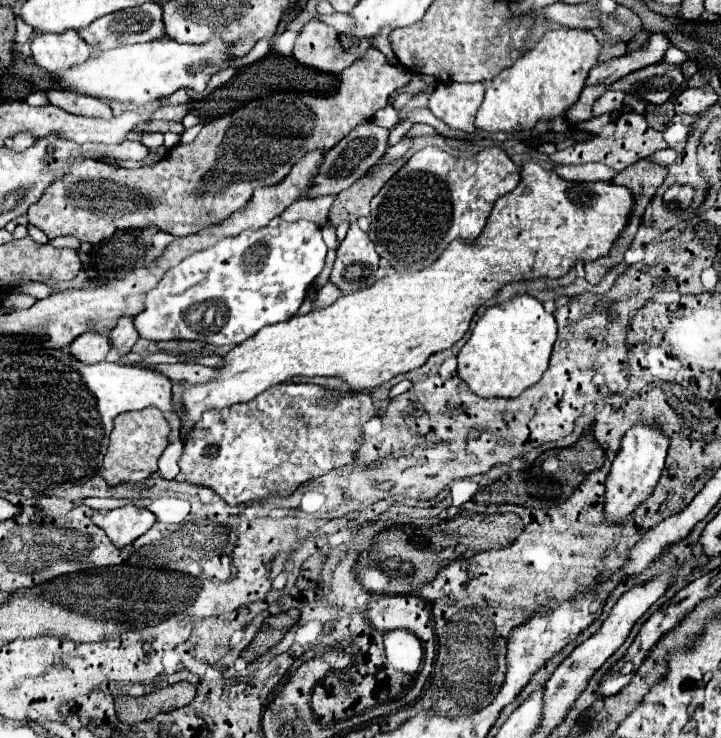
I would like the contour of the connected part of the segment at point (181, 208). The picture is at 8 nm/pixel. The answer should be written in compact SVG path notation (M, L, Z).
M368 48L366 54L364 54L360 60L356 60L352 66L348 66L348 68L342 72L342 88L340 88L338 94L332 94L332 96L312 96L312 94L300 94L300 92L282 92L282 94L274 94L274 96L268 96L268 98L252 100L252 102L248 102L246 106L238 108L238 110L232 112L232 114L226 114L226 116L220 116L220 118L210 120L190 144L178 144L178 146L170 148L168 156L166 156L164 160L160 160L158 164L154 164L154 166L116 168L116 166L110 164L110 162L80 160L80 158L76 160L76 158L72 158L72 160L70 160L68 172L66 172L60 180L54 180L54 182L48 186L48 190L44 192L44 196L42 196L36 204L32 204L32 206L28 208L28 214L26 214L26 216L28 216L28 222L34 224L36 228L40 228L50 240L56 238L56 236L74 236L74 238L78 238L80 242L88 242L88 244L100 244L104 238L112 236L116 230L122 230L122 228L148 228L148 226L158 226L160 230L170 232L170 234L174 234L174 236L198 234L198 232L202 232L202 230L208 228L208 226L214 226L214 224L224 222L230 214L234 214L234 212L238 212L240 208L244 208L244 206L250 202L250 198L252 198L252 194L254 194L256 188L264 188L264 186L272 186L272 184L282 182L284 176L288 176L288 172L292 170L292 166L294 166L296 162L300 162L308 152L312 152L312 150L330 150L330 148L332 148L334 144L338 144L352 128L356 128L358 124L364 124L364 122L372 120L374 112L386 106L388 96L390 96L394 90L406 86L410 80L412 80L412 72L408 72L406 68L398 68L398 66L388 64L386 56L384 56L380 50Z

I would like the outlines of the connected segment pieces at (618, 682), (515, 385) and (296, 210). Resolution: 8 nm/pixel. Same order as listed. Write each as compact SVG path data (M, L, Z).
M608 672L608 676L604 678L604 684L602 684L602 690L596 694L598 698L602 698L602 696L612 696L612 694L616 694L618 690L622 690L628 682L632 680L632 676L622 676L622 674L614 674L614 672Z
M518 296L506 304L496 308L488 308L486 314L476 322L468 342L462 346L458 354L458 376L468 384L468 388L482 398L518 398L526 388L534 386L544 370L548 368L548 360L552 354L552 346L556 340L556 320L548 314L534 296Z
M322 196L314 200L296 200L282 212L282 218L288 222L310 220L310 222L316 222L318 226L324 226L328 222L326 216L332 202L334 202L334 196Z

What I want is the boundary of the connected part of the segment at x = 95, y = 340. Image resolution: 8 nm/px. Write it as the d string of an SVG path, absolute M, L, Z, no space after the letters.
M86 332L84 336L78 336L68 346L68 352L84 364L96 364L106 360L108 350L110 350L110 338L94 334L94 332Z

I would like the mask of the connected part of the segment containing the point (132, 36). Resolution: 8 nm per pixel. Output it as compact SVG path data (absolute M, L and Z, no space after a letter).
M148 2L136 8L136 12L130 10L102 16L100 20L94 20L88 28L80 28L78 34L94 50L110 50L122 44L138 44L164 38L166 28L162 22L162 8L156 2Z

